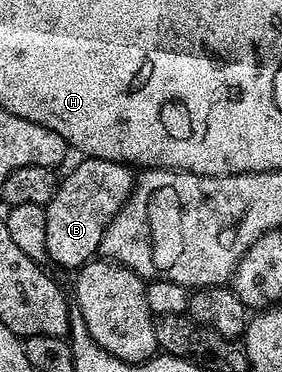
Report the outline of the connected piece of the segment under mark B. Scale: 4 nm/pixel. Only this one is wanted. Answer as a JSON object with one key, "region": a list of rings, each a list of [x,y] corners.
{"region":[[[106,159],[80,160],[82,163],[57,184],[55,197],[45,207],[47,217],[47,255],[61,267],[80,269],[100,252],[101,242],[114,218],[129,200],[135,175],[124,163]]]}

